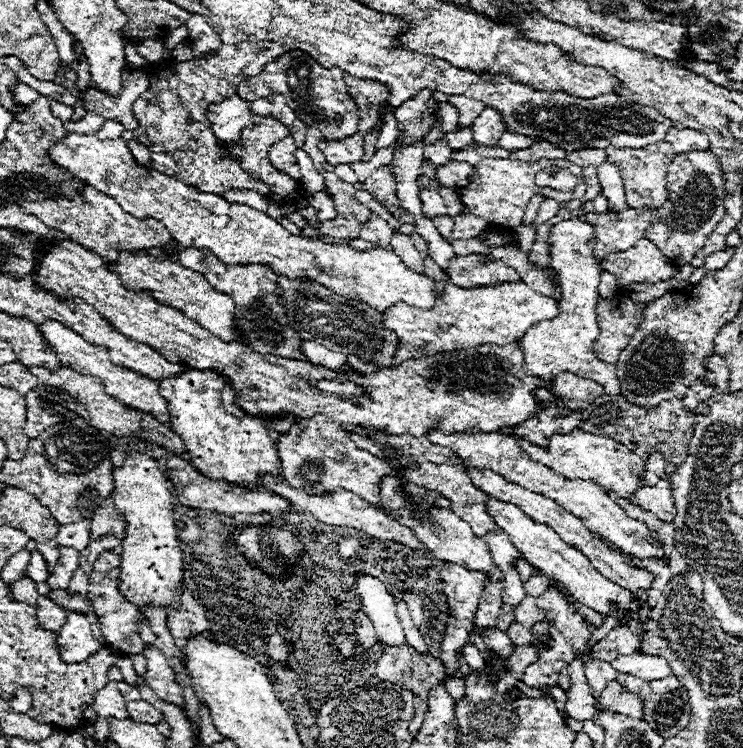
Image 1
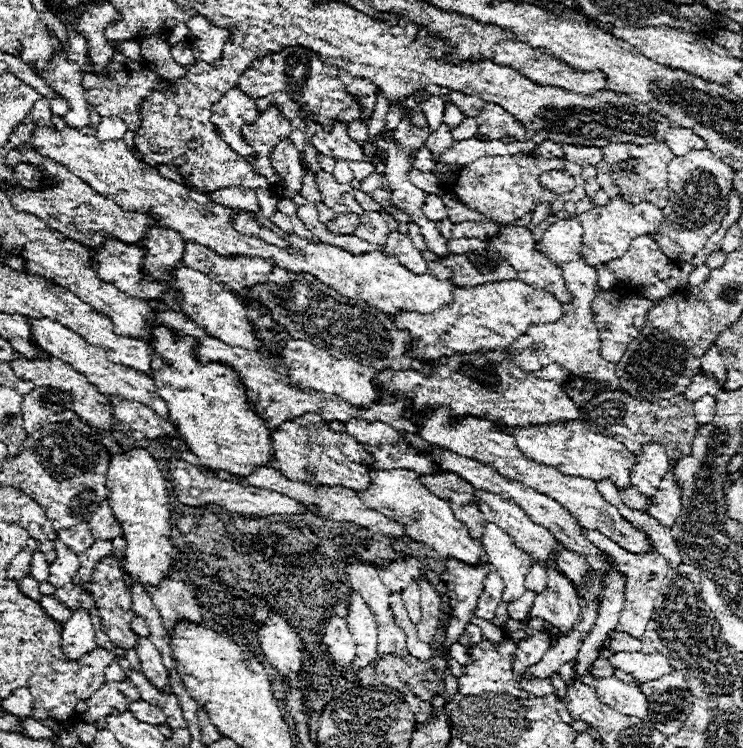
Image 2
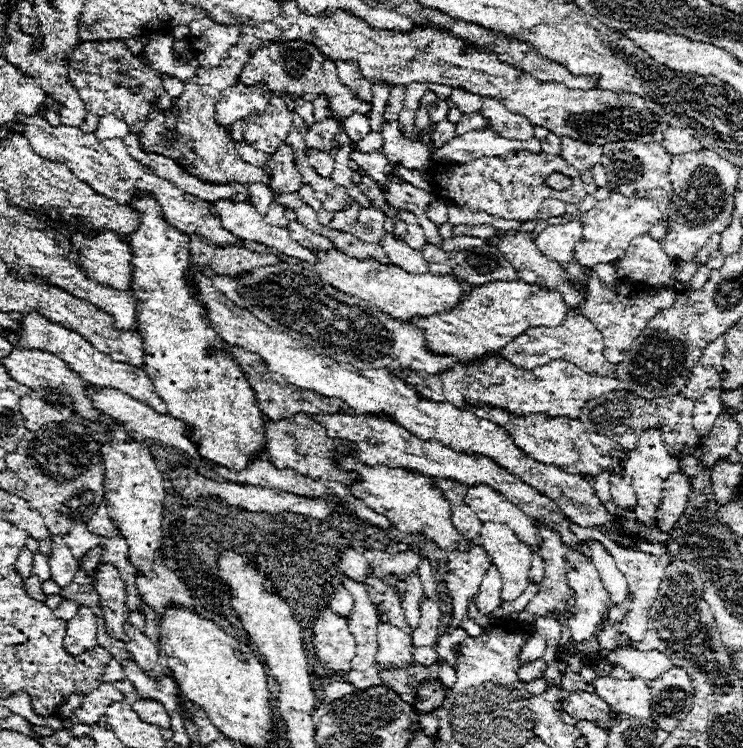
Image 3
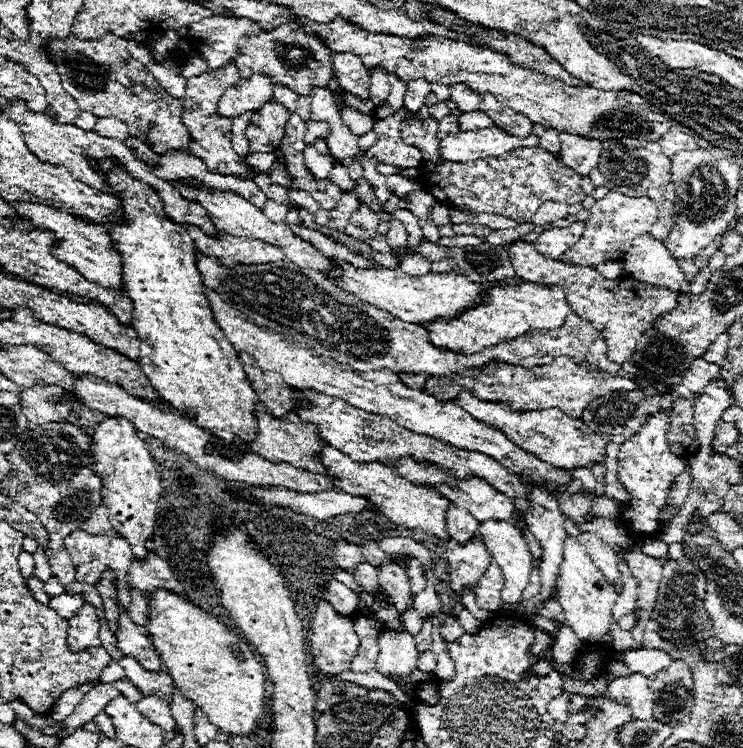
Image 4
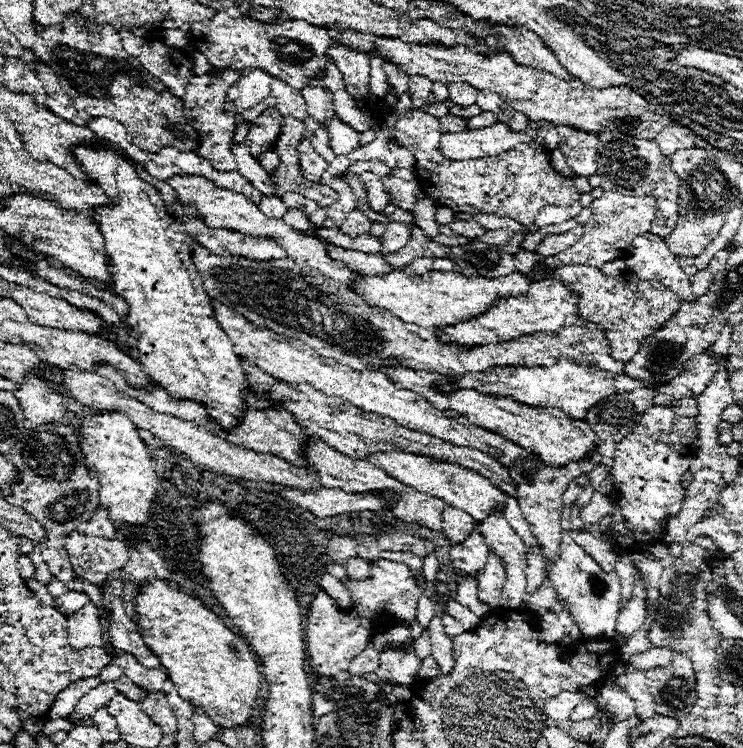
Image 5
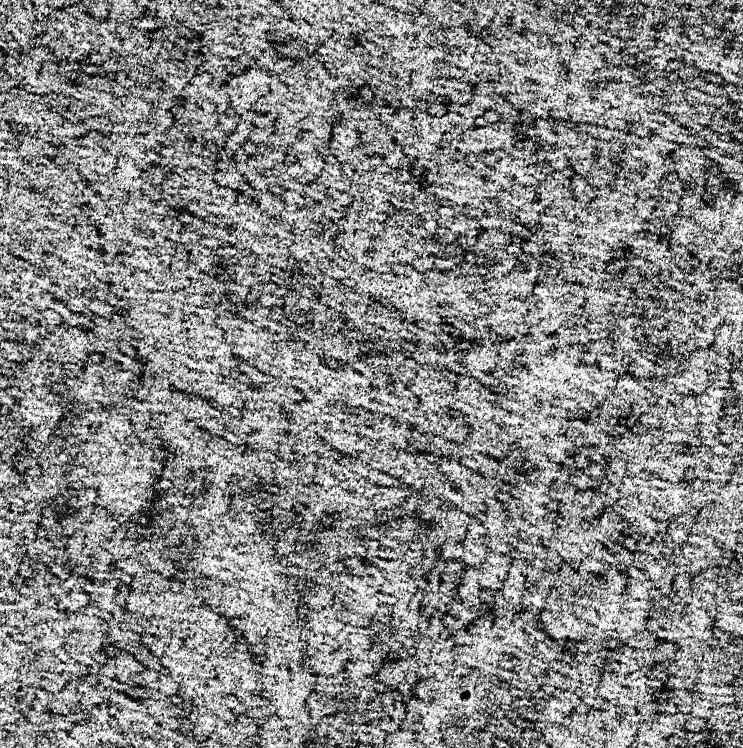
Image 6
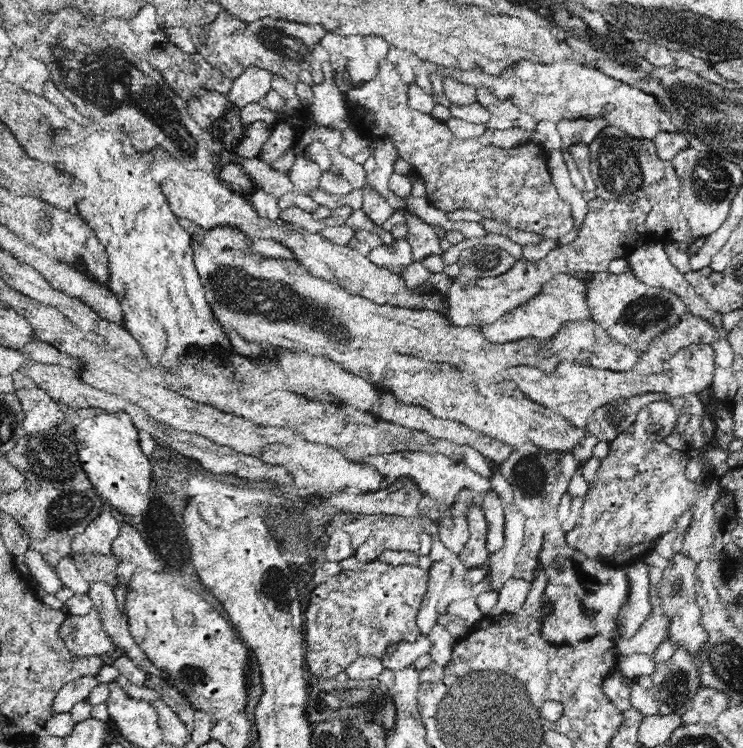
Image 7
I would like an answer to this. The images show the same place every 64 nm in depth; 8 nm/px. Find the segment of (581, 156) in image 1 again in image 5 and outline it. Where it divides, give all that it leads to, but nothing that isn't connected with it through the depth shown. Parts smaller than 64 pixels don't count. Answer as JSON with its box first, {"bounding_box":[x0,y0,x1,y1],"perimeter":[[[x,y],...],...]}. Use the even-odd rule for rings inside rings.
{"bounding_box":[558,126,596,176],"perimeter":[[[558,126],[558,148],[566,156],[568,166],[578,176],[590,176],[596,172],[596,132],[584,132],[572,126]]]}

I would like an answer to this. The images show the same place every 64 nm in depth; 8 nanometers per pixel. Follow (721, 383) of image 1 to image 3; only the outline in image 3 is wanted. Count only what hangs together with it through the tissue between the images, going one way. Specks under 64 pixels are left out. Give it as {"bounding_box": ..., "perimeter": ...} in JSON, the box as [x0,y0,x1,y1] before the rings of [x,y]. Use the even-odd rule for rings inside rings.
{"bounding_box":[700,336,724,372],"perimeter":[[[724,336],[716,338],[708,348],[704,348],[704,354],[700,356],[700,362],[706,366],[714,366],[718,372],[722,372],[722,358],[724,358]]]}

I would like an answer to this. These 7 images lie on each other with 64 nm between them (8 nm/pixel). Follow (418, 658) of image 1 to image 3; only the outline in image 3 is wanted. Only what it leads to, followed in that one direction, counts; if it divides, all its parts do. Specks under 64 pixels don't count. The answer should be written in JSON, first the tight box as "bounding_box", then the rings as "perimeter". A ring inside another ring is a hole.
{"bounding_box":[380,662,444,712],"perimeter":[[[438,662],[428,668],[412,664],[408,670],[380,670],[380,678],[420,712],[434,710],[444,700],[444,686],[438,680]]]}

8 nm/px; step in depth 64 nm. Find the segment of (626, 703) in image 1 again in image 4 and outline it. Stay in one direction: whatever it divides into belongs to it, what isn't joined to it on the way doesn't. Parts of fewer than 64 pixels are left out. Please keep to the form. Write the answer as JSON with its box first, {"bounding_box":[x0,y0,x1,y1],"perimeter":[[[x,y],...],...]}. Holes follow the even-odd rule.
{"bounding_box":[606,674,652,714],"perimeter":[[[630,674],[626,678],[616,678],[608,684],[606,696],[616,698],[618,702],[628,702],[632,706],[634,714],[640,714],[640,710],[652,710],[652,694],[646,686],[646,676],[642,674]]]}

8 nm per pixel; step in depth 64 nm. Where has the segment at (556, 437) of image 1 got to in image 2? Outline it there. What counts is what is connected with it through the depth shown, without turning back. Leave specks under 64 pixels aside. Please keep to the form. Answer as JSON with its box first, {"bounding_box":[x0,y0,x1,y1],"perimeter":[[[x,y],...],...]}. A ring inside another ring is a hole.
{"bounding_box":[506,420,636,488],"perimeter":[[[580,420],[512,426],[512,428],[506,428],[506,432],[516,436],[516,446],[530,460],[552,466],[566,476],[580,476],[580,478],[588,478],[594,482],[602,480],[602,478],[612,478],[618,488],[630,484],[630,468],[634,466],[636,456],[632,452],[628,452],[616,440],[602,436],[602,434],[588,432]]]}

